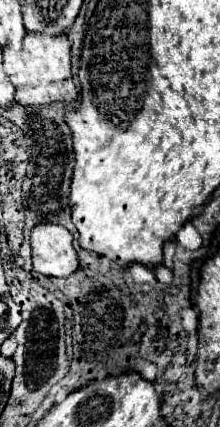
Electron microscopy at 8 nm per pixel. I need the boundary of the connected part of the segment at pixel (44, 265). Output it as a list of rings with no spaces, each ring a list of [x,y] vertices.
[[[36,224],[32,228],[34,270],[44,276],[68,278],[78,270],[78,256],[72,246],[72,234],[58,224]]]

